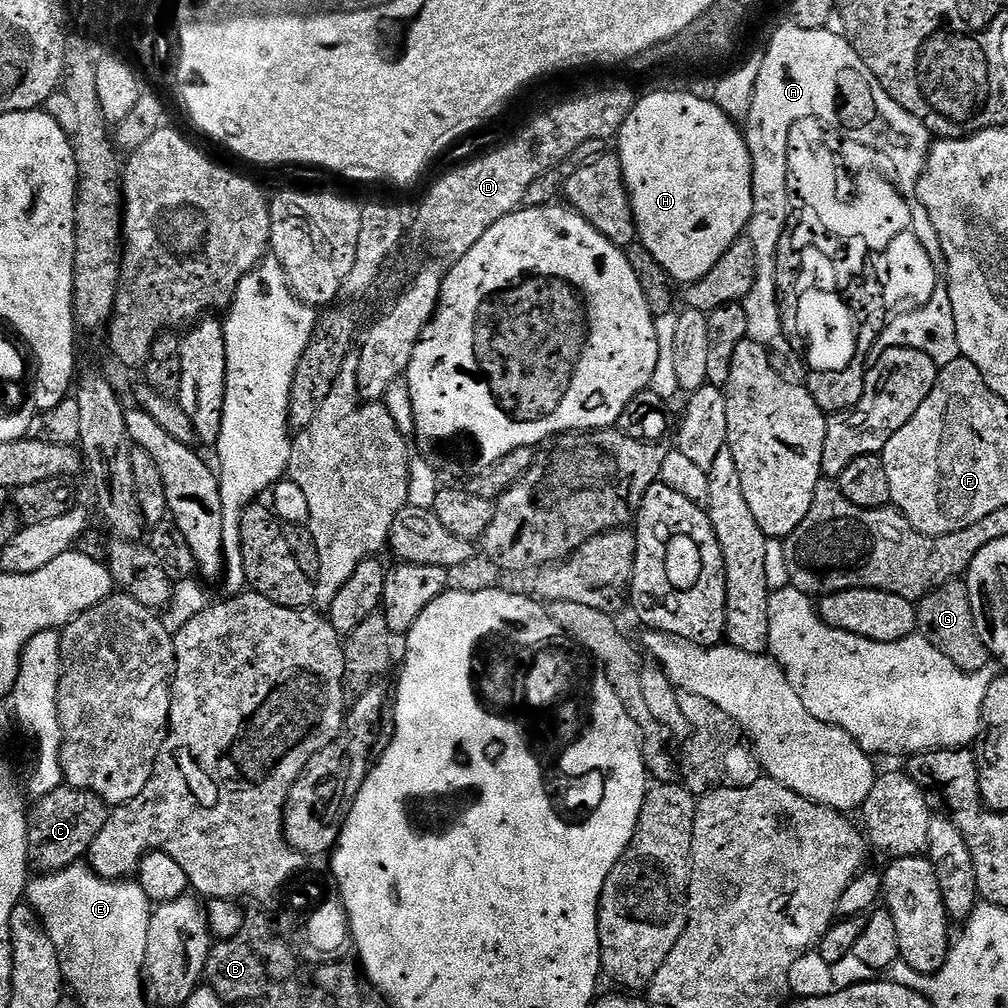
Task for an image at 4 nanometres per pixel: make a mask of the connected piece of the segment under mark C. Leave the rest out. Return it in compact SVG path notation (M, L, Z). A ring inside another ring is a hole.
M61 786L39 797L28 812L28 859L37 873L47 874L79 864L87 857L94 838L110 815L109 805L98 794Z

